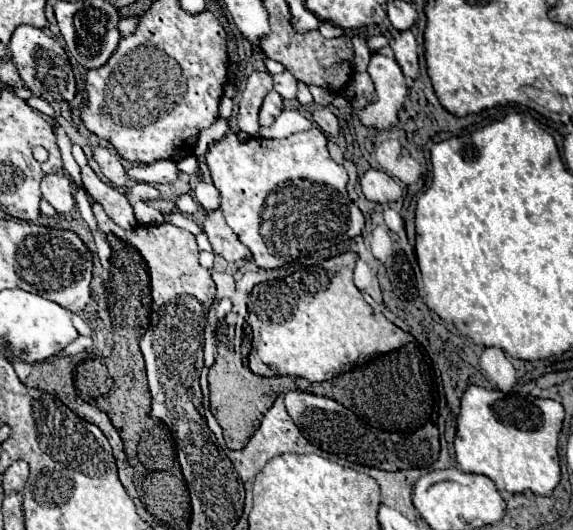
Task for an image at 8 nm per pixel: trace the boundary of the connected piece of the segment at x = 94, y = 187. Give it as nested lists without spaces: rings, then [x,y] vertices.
[[[78,143],[72,145],[72,155],[74,155],[76,163],[80,165],[82,183],[84,183],[86,193],[90,197],[94,197],[94,201],[98,201],[106,209],[106,213],[110,215],[112,221],[116,221],[124,229],[132,229],[134,227],[134,209],[130,205],[128,197],[122,191],[118,191],[116,187],[112,187],[108,183],[102,183],[98,179],[98,175],[88,165],[86,155],[84,155],[84,151]]]

